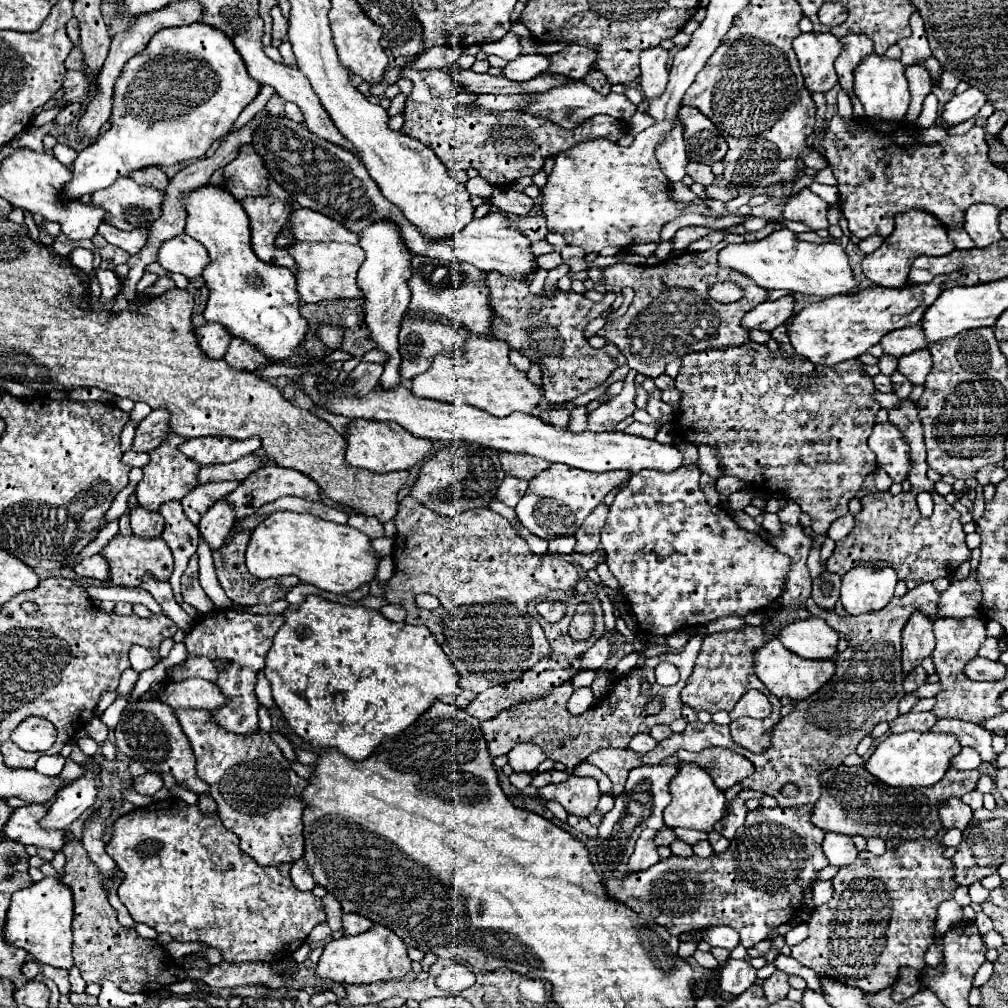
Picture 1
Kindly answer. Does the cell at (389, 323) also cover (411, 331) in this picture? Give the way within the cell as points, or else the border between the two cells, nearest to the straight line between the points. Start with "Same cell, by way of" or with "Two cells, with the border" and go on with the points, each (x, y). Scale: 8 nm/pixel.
Two cells, with the border (403, 318), (403, 321), (401, 322), (401, 329), (398, 335), (398, 353), (400, 354), (401, 359), (399, 370), (400, 377), (403, 378), (403, 383)

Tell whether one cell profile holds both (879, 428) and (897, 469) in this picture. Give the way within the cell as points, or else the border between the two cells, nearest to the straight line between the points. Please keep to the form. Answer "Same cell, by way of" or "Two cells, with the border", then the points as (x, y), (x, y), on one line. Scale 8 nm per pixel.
Same cell, by way of (878, 448), (898, 463)

